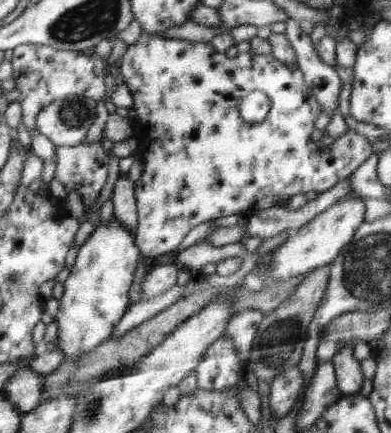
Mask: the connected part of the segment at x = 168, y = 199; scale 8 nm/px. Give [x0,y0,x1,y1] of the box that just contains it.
[118,32,370,259]

